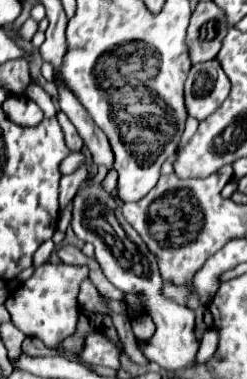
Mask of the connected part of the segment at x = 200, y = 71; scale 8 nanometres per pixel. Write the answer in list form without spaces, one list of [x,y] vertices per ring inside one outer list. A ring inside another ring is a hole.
[[[217,59],[195,63],[185,83],[185,103],[191,117],[203,121],[229,95],[229,79]]]

